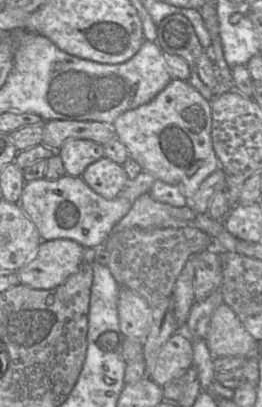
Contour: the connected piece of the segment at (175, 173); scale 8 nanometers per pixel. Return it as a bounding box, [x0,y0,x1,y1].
[113,78,218,201]

